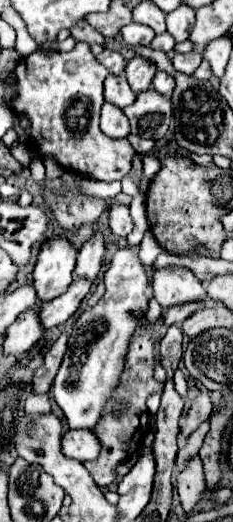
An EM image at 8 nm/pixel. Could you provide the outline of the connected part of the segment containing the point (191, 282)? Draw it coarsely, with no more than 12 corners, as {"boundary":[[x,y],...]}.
{"boundary":[[187,267],[155,269],[151,285],[161,307],[207,297]]}

